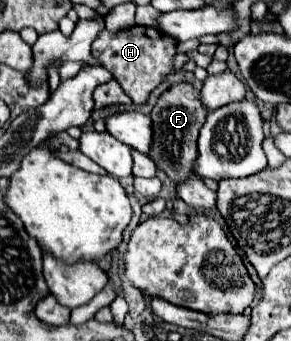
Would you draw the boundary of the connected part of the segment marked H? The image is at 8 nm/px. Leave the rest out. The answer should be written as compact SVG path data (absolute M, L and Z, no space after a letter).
M133 26L119 32L101 30L97 40L91 44L91 52L103 66L113 72L115 80L121 84L125 94L133 100L133 104L145 104L149 94L163 82L165 76L173 74L175 56L177 56L177 40L171 36L161 34L160 30L153 27Z

